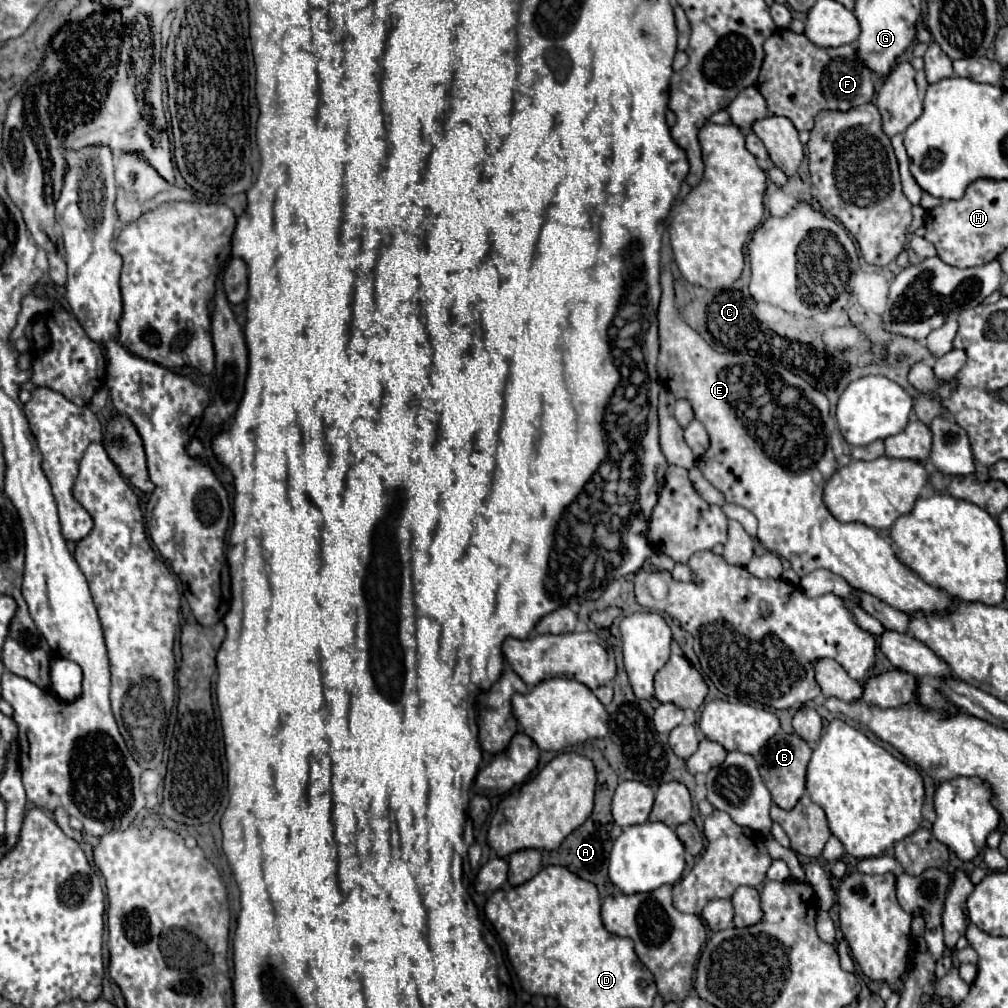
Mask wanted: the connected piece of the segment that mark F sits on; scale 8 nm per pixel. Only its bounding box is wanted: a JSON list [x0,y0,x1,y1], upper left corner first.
[757,29,873,131]

